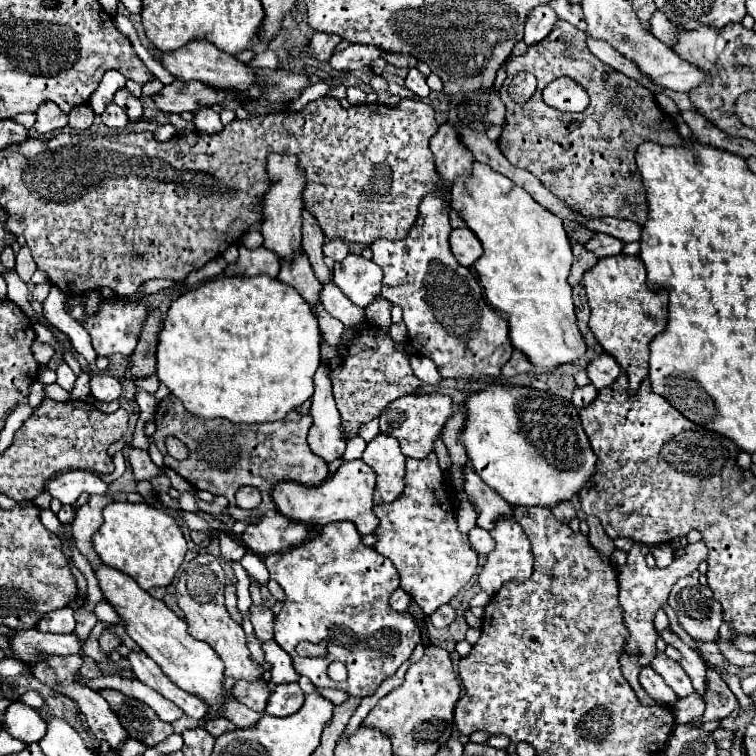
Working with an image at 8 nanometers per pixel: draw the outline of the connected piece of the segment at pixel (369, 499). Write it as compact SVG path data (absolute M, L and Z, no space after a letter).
M343 461L341 467L317 487L305 487L295 481L277 483L273 487L273 503L279 513L293 521L313 523L313 525L327 525L337 521L351 521L355 523L361 535L373 535L379 521L373 513L373 489L375 489L375 473L369 465L359 461Z

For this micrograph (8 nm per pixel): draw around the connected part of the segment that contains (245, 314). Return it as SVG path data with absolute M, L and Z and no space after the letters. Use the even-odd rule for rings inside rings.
M257 275L257 277L225 277L207 281L201 287L183 293L179 299L175 299L167 311L167 317L163 321L163 329L159 333L159 347L157 347L157 377L161 383L165 383L173 395L177 395L185 409L203 417L203 419L215 419L223 417L233 423L265 423L265 421L279 421L283 419L289 411L299 407L303 401L307 401L313 395L313 375L317 367L321 365L319 357L319 345L321 345L321 331L317 317L313 315L309 303L289 285L271 279L267 275Z

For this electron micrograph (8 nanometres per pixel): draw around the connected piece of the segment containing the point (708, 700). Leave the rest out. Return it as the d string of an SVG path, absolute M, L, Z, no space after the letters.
M707 667L707 691L705 691L705 713L703 719L698 722L690 723L689 725L702 725L705 721L715 721L715 719L723 719L727 717L733 709L737 709L737 699L731 693L731 689L727 687L727 683L723 681L723 677Z

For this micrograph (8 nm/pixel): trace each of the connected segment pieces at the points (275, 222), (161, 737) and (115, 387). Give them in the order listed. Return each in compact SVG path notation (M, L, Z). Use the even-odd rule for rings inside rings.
M273 155L267 157L267 173L269 173L269 193L263 197L263 225L261 233L265 237L265 247L275 251L283 259L293 259L301 253L301 193L305 189L305 171L299 167L297 157Z
M129 699L119 709L117 717L123 729L129 733L129 737L141 741L147 747L153 747L165 741L173 733L171 723L163 723L151 707L147 707L143 701L137 701L137 699Z
M95 373L91 377L91 395L97 401L115 401L121 395L121 383L105 373Z

